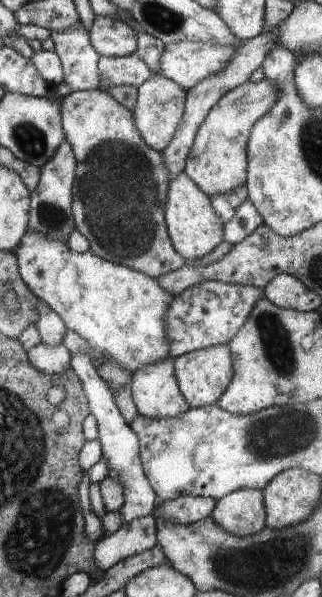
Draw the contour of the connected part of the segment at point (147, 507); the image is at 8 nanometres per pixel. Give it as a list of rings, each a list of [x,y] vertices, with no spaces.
[[[79,353],[72,356],[71,368],[83,382],[85,392],[91,404],[91,412],[99,422],[99,441],[103,444],[103,458],[106,459],[110,467],[109,476],[119,480],[124,487],[126,502],[119,510],[124,524],[154,514],[160,498],[152,488],[143,467],[139,434],[134,432],[132,427],[129,426],[129,422],[124,418],[118,403],[115,401],[111,388],[98,374],[97,368],[92,364],[88,353]]]

